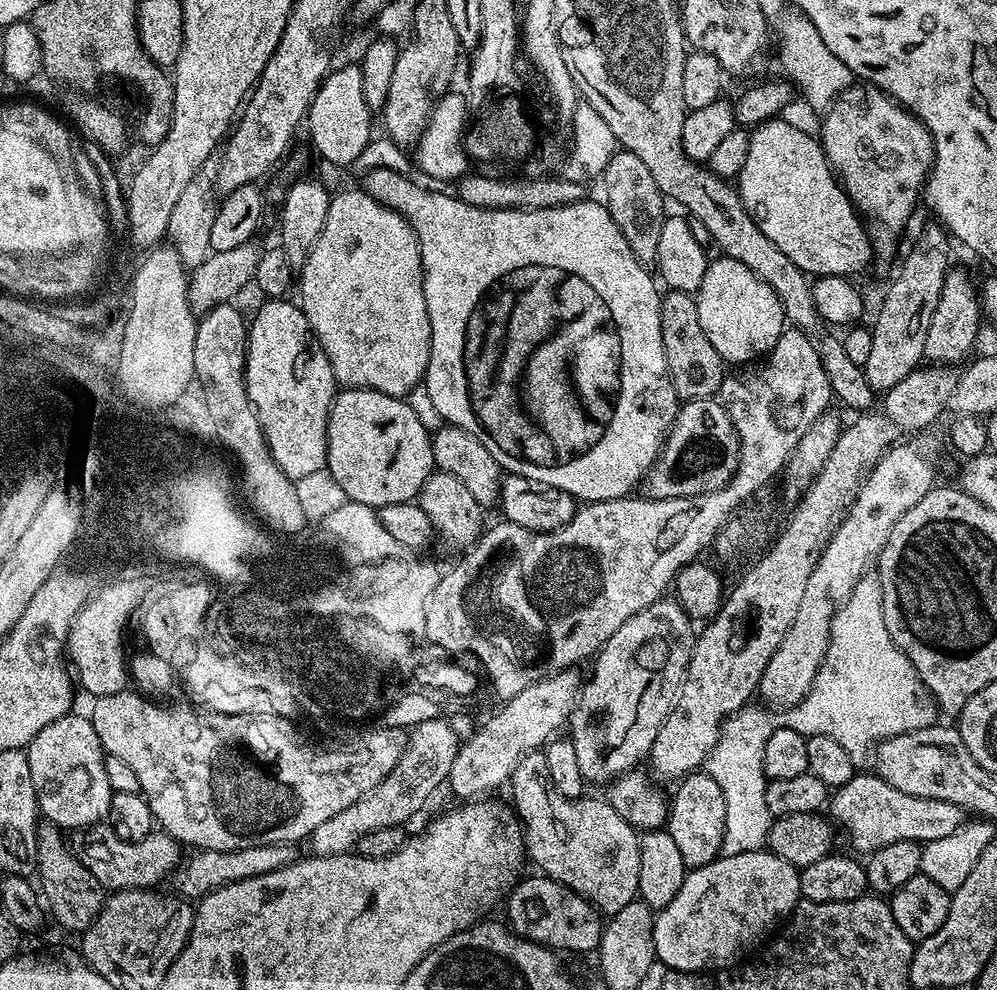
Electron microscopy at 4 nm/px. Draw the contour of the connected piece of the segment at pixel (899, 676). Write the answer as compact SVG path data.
M864 575L848 601L834 614L828 649L806 698L793 708L783 710L749 702L728 717L720 728L718 742L708 755L706 770L722 786L726 808L736 812L732 816L736 820L732 824L732 856L757 851L767 841L773 817L766 810L768 780L762 766L762 750L774 730L814 730L817 736L834 738L853 762L861 762L867 756L869 759L881 740L928 728L937 716L938 709L921 684L916 668L898 650L894 638L890 638L890 630L886 630L879 575Z

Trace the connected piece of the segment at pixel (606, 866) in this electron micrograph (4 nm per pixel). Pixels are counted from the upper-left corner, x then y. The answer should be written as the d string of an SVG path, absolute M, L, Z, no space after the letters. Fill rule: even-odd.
M540 750L526 753L518 762L518 766L514 766L510 781L511 788L510 804L522 825L527 859L531 863L533 860L540 867L537 869L543 875L558 881L571 892L585 896L608 918L618 914L627 903L637 899L640 890L638 874L642 874L640 836L637 829L633 828L630 822L626 822L626 818L622 818L622 814L614 810L614 806L608 804L607 799L571 800L565 796L554 795L554 789L552 783L548 781L548 771L544 765L544 753Z

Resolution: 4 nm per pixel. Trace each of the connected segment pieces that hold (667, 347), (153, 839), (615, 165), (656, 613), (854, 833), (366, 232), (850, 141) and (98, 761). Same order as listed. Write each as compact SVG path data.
M665 291L660 298L660 321L662 322L662 350L666 354L666 366L677 397L681 401L715 397L726 375L726 362L718 354L718 350L714 350L710 338L706 338L706 330L702 330L702 322L698 322L695 295Z
M154 830L141 840L123 840L111 834L105 834L97 844L88 848L88 856L83 857L84 865L98 878L105 890L123 890L125 888L155 889L164 879L171 877L181 867L182 845L180 841L163 830Z
M618 150L610 158L610 162L606 162L606 170L602 173L603 180L602 200L610 218L614 218L618 230L622 230L622 238L626 238L626 246L630 246L634 258L638 258L640 264L651 265L656 259L662 222L666 219L666 197L658 190L654 174L650 174L650 169L636 155Z
M661 598L655 600L650 606L646 606L646 610L638 610L638 614L634 614L630 618L626 618L626 622L622 622L622 626L618 626L614 630L614 634L610 634L610 638L601 646L600 651L594 657L596 665L592 668L592 677L587 677L586 683L580 689L580 696L576 699L576 705L570 717L570 739L574 742L574 750L578 754L578 770L582 770L585 781L589 785L601 784L607 785L616 779L617 776L623 775L624 772L633 771L637 767L636 764L640 759L647 757L654 746L654 738L658 738L658 730L666 722L666 718L670 714L672 707L676 705L676 700L680 696L680 688L684 684L684 679L688 673L690 666L690 654L692 653L692 645L694 643L694 627L693 621L690 620L680 604L675 598Z
M858 772L850 782L838 788L831 797L828 810L832 812L831 819L846 834L854 848L852 850L863 854L870 854L902 840L914 840L920 844L940 840L954 834L966 822L964 808L944 799L902 794L872 772Z
M363 190L335 193L330 202L330 210L326 210L326 222L318 234L318 242L314 242L310 254L304 260L303 268L299 269L298 292L299 288L298 306L303 310L308 325L312 328L312 333L316 335L317 342L322 346L322 350L330 362L337 385L344 388L373 388L387 396L401 398L407 397L409 392L421 387L424 374L428 371L428 359L432 349L432 327L424 297L424 267L416 232L397 212L382 206L382 202L370 198L370 194Z
M867 82L853 83L823 113L824 125L818 131L820 145L828 163L842 177L842 187L848 193L849 200L869 221L881 224L884 228L871 229L870 236L874 241L875 251L884 260L896 252L896 231L907 222L916 208L916 200L921 199L924 182L932 170L934 162L934 142L930 130L917 116L897 104L881 88L873 88Z
M69 714L58 718L54 722L50 722L50 726L46 726L42 730L38 730L38 734L33 740L28 743L27 753L28 761L30 762L30 778L34 782L34 790L36 791L36 807L39 815L44 817L49 823L56 824L62 830L69 830L68 828L88 828L91 824L96 824L107 821L108 811L110 810L110 802L112 801L112 787L110 786L110 778L106 774L106 766L104 765L105 750L100 745L100 739L98 734L94 732L94 726L92 725L91 719L87 715L76 716L77 714Z

